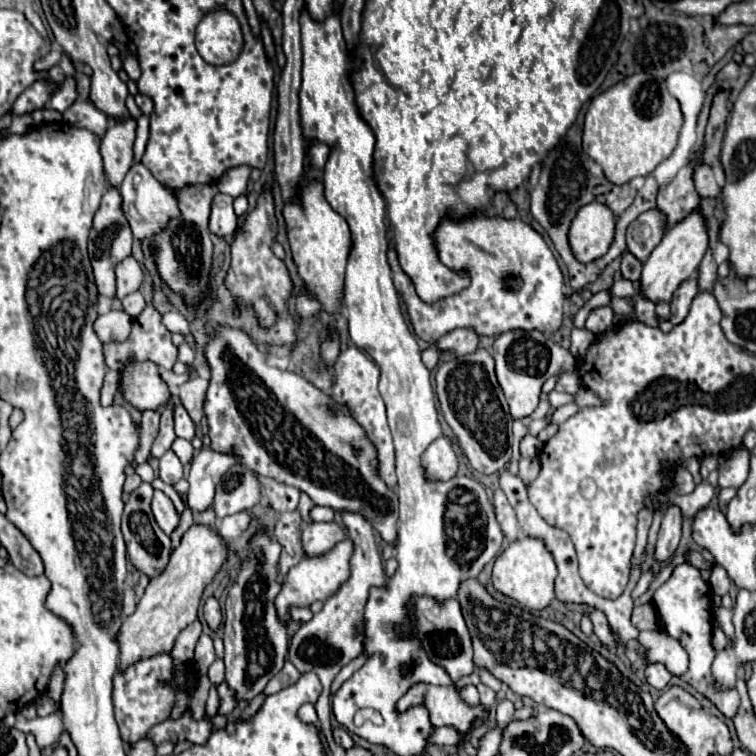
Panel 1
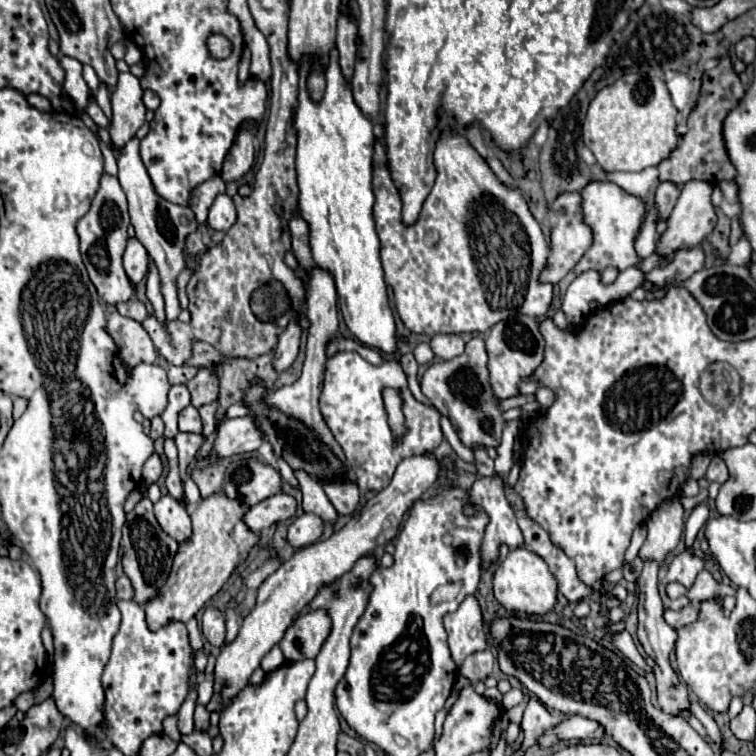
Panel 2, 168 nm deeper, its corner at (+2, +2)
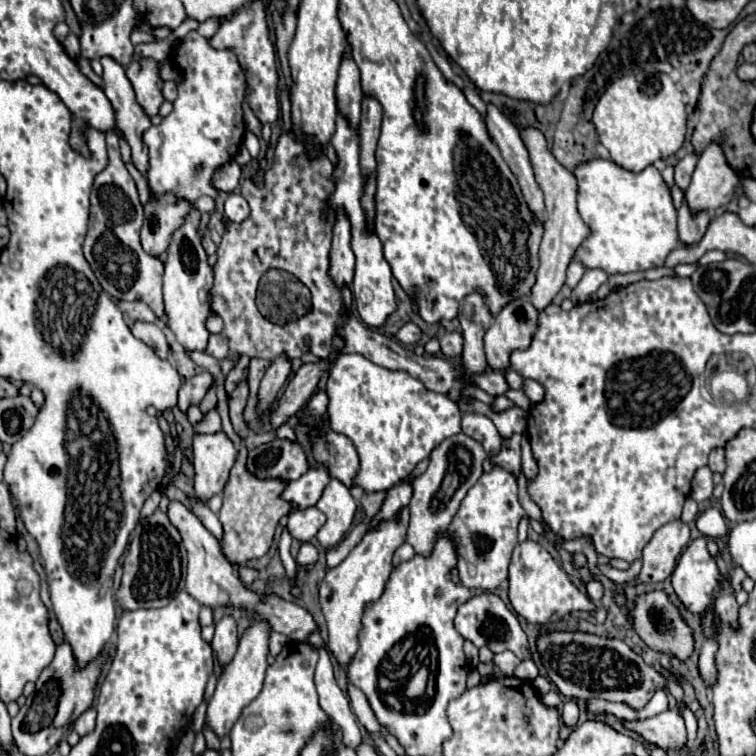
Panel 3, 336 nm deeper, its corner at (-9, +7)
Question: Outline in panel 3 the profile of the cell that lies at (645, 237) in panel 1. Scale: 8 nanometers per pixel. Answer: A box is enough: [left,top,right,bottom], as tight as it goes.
[674,153,698,191]

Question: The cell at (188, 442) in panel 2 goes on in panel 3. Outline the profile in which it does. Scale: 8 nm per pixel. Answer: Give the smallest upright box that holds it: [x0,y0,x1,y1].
[194,409,222,433]

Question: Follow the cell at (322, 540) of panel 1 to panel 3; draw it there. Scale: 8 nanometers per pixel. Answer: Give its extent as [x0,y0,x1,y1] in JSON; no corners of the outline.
[286,507,326,543]

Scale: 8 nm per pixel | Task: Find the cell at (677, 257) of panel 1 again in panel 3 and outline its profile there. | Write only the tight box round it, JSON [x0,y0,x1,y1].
[684,143,740,211]

